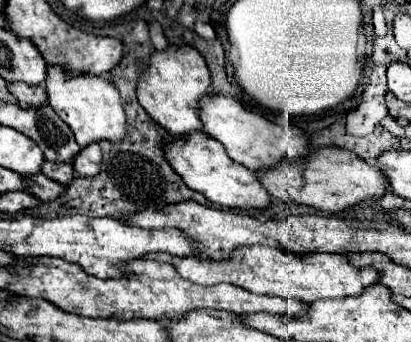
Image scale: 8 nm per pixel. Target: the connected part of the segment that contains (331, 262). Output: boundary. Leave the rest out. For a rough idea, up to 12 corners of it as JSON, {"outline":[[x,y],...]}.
{"outline":[[269,247],[229,261],[153,259],[197,285],[231,283],[259,295],[317,301],[377,283],[345,255],[293,257]]}

